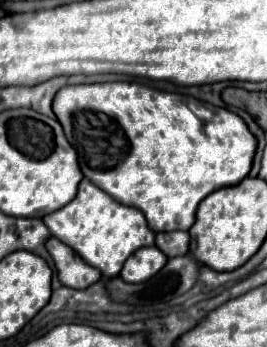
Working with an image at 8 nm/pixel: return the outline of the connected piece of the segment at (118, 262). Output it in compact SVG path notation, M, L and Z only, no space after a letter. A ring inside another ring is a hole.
M81 180L79 192L73 198L73 202L69 202L65 208L57 212L47 214L43 220L51 236L71 246L87 264L101 270L105 278L117 276L123 268L123 262L137 248L155 244L155 234L147 226L145 216L137 208L119 204L89 180Z

